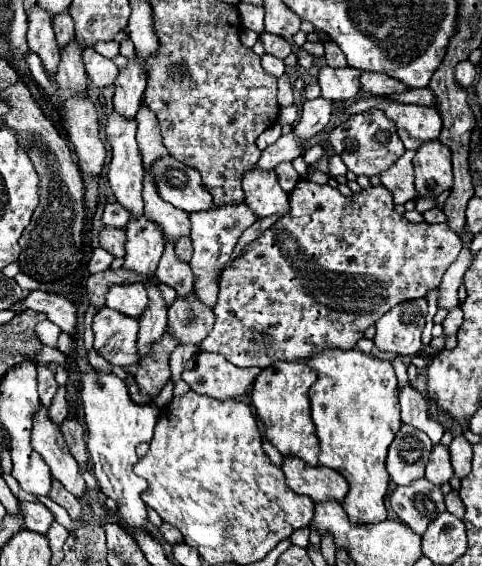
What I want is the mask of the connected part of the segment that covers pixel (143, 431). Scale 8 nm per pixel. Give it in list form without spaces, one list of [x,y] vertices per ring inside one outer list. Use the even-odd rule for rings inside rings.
[[[89,371],[81,379],[81,399],[87,423],[87,451],[91,455],[93,473],[99,481],[101,493],[117,503],[117,517],[119,523],[129,529],[147,531],[147,505],[141,499],[141,493],[147,489],[147,481],[133,473],[133,465],[137,463],[135,447],[139,441],[151,441],[153,427],[157,423],[159,409],[157,405],[137,405],[131,401],[125,381],[117,375],[99,375]]]

